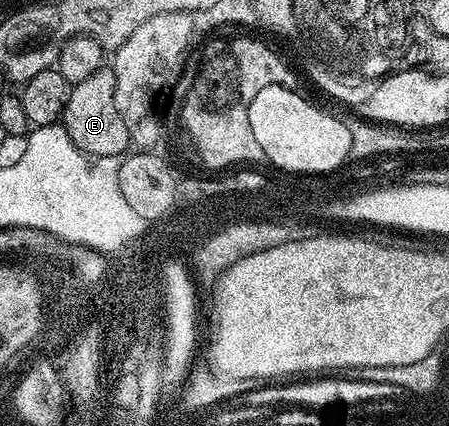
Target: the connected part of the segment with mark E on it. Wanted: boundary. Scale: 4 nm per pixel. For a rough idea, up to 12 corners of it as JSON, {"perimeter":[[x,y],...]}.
{"perimeter":[[112,66],[70,86],[63,125],[88,155],[124,156]]}

